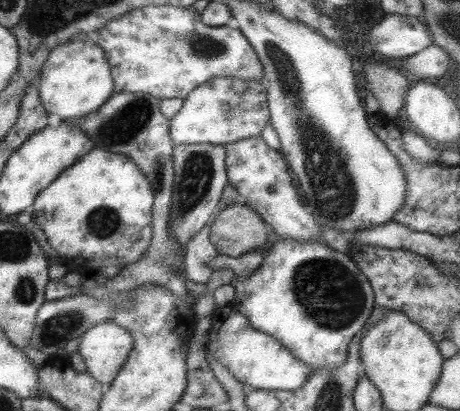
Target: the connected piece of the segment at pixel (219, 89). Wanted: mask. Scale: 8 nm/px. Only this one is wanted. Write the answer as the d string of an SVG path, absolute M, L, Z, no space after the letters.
M213 77L191 91L182 108L170 119L170 140L174 146L208 144L223 148L230 143L258 137L270 125L267 85L260 81L238 81L233 77Z

